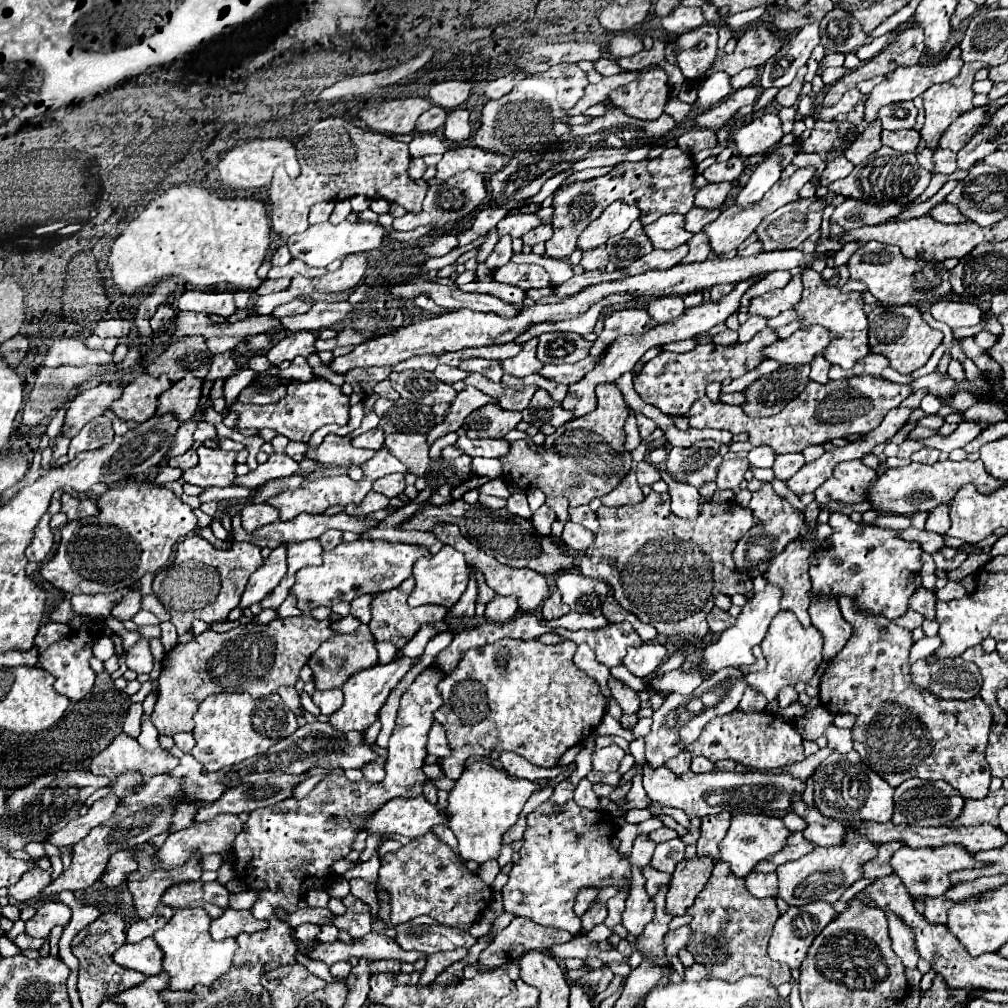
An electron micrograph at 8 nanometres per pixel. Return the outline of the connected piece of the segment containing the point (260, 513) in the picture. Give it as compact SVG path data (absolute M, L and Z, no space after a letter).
M248 504L246 508L242 508L240 516L242 516L242 528L250 532L264 524L270 524L272 520L278 520L280 514L270 504Z

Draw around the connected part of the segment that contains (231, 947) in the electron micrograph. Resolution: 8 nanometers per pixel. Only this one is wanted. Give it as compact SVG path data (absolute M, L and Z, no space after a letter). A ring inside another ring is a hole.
M184 908L176 910L172 920L164 928L154 932L152 938L156 940L158 948L164 954L162 968L170 978L168 990L192 990L192 986L196 984L210 986L220 976L228 974L238 944L234 938L224 942L212 940L208 928L210 928L210 916L206 914L204 908Z

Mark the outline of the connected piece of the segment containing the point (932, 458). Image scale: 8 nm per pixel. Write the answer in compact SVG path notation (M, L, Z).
M924 446L922 450L914 452L914 454L910 456L910 460L912 460L912 462L920 462L920 464L934 464L934 462L938 462L938 456L940 456L938 450Z

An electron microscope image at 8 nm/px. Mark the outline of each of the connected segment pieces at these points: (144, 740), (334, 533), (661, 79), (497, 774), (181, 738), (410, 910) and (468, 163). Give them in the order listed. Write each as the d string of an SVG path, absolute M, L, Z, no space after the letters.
M144 713L141 722L142 734L138 736L138 742L140 745L146 750L160 748L158 740L159 735L157 734L157 730L151 721L151 717Z
M328 530L326 534L322 534L322 536L318 538L318 542L322 544L324 550L330 550L330 548L334 548L338 542L342 542L342 532L338 532L338 530Z
M650 68L646 74L626 84L626 88L614 90L608 102L622 108L630 116L656 120L664 112L664 104L670 96L666 80L668 76L662 68Z
M486 762L470 764L458 778L448 796L448 828L458 838L458 852L462 860L484 864L496 860L502 848L502 836L516 824L518 814L538 784L530 780L510 780L504 770L496 770Z
M178 734L178 736L174 736L174 742L176 742L176 746L182 750L182 752L186 752L186 754L190 754L190 750L194 748L194 736L192 734Z
M430 832L418 840L410 840L410 844L396 852L384 854L380 860L380 884L390 892L390 922L394 926L428 914L444 926L468 932L478 914L486 910L492 900L492 888L484 884L478 874L470 872L450 846Z
M478 146L452 148L452 150L446 150L444 158L436 164L436 170L438 170L436 178L448 180L454 174L460 174L464 170L474 170L480 174L494 174L500 170L496 166L496 158L498 158L498 154L486 152Z

